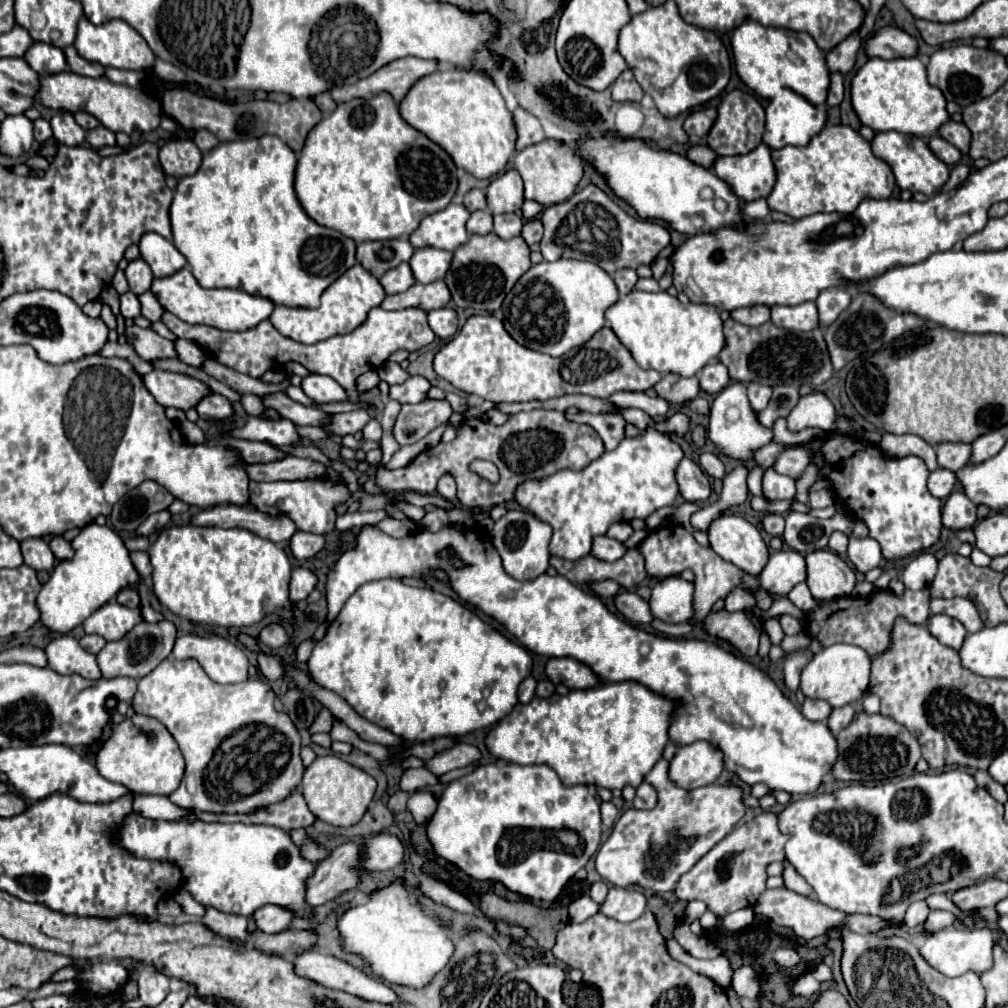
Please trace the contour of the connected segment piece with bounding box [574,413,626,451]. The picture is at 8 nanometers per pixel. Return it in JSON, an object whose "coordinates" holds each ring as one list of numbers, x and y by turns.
{"coordinates":[[580,413,574,417,576,423,586,423,590,425,600,439,604,441,604,447,608,451,616,449,618,443,624,439,624,425,626,421,616,415,616,413,606,413,606,415,594,415,594,413]]}

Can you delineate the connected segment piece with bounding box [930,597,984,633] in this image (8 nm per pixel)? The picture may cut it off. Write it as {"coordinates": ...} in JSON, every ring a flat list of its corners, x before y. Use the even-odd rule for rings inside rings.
{"coordinates":[[930,597,930,611,932,613,944,613,948,617,958,619,970,633,984,627,976,605,970,599,964,599,964,597,952,597,952,599]]}

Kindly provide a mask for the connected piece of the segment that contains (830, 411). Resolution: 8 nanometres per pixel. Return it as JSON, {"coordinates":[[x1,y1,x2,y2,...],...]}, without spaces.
{"coordinates":[[812,391,808,395,802,395,798,405,788,415,788,429,790,431,802,431,806,427,828,427,828,429,842,429,842,431,854,431,860,439,880,443,880,433,866,431,858,425,848,425,844,419,836,415,836,409,832,401,822,391]]}

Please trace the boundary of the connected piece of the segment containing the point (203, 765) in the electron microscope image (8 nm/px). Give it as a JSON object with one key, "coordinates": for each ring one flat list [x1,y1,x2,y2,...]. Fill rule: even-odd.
{"coordinates":[[164,659,152,673,148,673,146,677,142,677,138,681,138,691,132,699,136,713,144,713,150,717,156,717,160,723,164,723,168,727,168,731,172,733,172,737,178,741,180,751,186,759,186,771,182,777,180,787,170,793,168,797,184,807,184,809,196,809,196,811,212,811,212,813,246,813,248,809,256,809,260,805,270,805,272,801,280,801,280,797,284,797,284,793,292,793,292,789,296,789,302,781,302,773,304,773,304,765,300,759,300,731,296,729,296,725,292,723,292,719,286,713,278,713,274,709,274,691,264,683,264,681,254,681,248,679,244,683,236,683,236,685,220,685,216,681,212,681,206,671,200,667,200,663,196,659,186,659,186,661,178,661,178,659]]}

